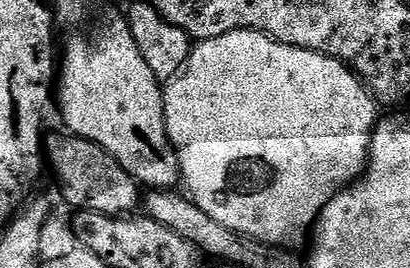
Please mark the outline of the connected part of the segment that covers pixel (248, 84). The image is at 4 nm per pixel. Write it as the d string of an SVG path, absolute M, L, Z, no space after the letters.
M241 29L240 31L232 31L228 35L220 35L216 39L208 39L207 41L199 41L190 50L190 57L186 61L186 68L165 86L162 94L164 99L164 111L166 112L166 126L168 127L168 135L170 141L174 145L174 150L178 156L178 167L180 170L181 180L186 181L185 188L188 190L189 196L200 207L200 211L208 211L208 215L212 215L212 219L216 219L216 223L224 223L224 227L232 227L232 231L240 231L240 235L248 235L252 239L256 239L265 245L276 245L279 249L297 250L297 245L307 244L308 238L311 236L312 230L318 223L318 216L324 211L324 207L328 207L328 203L338 193L341 193L347 185L354 184L366 172L366 163L370 159L370 138L374 136L374 127L376 124L376 116L374 117L374 108L376 102L367 86L363 85L362 78L354 72L353 68L343 65L337 57L325 57L322 53L317 53L311 49L301 49L295 45L285 45L279 41L275 41L273 37L267 33L259 33L257 29Z

